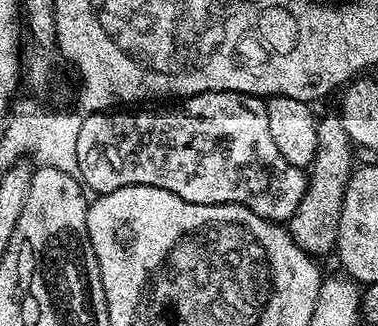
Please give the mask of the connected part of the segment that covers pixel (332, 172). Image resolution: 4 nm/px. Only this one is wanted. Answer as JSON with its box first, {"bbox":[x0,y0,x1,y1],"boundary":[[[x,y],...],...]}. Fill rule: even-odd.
{"bbox":[287,115,355,256],"boundary":[[[338,115],[323,116],[317,123],[316,133],[319,146],[309,168],[304,196],[296,207],[295,214],[287,222],[290,236],[300,248],[312,256],[332,253],[336,249],[342,202],[355,166],[355,148]]]}

